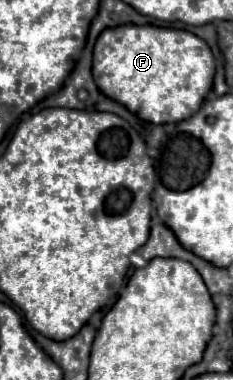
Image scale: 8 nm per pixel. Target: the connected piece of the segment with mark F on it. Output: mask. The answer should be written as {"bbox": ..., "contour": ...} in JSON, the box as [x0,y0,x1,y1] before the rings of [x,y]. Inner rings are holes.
{"bbox":[93,25,215,123],"contour":[[[119,25],[105,29],[93,49],[93,79],[113,101],[149,123],[179,123],[199,111],[213,87],[215,59],[209,45],[183,29]]]}

